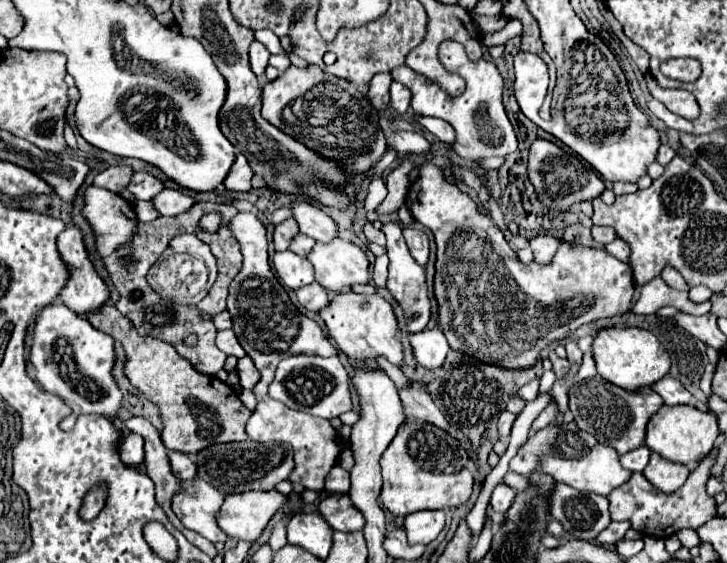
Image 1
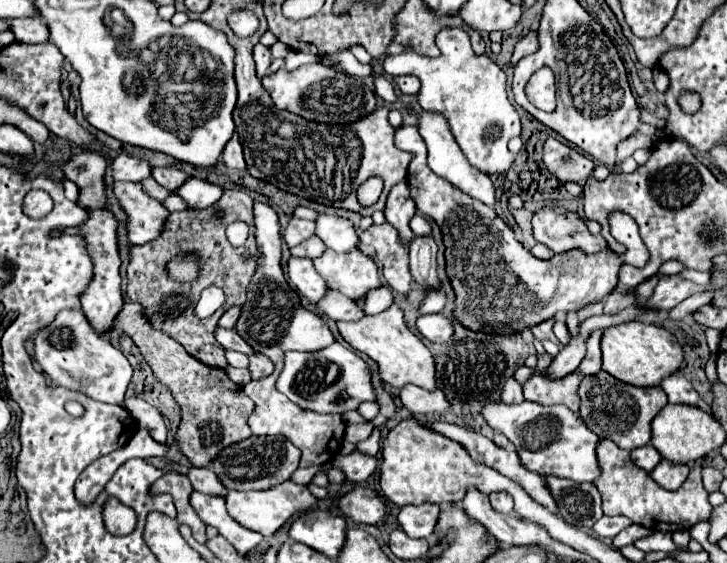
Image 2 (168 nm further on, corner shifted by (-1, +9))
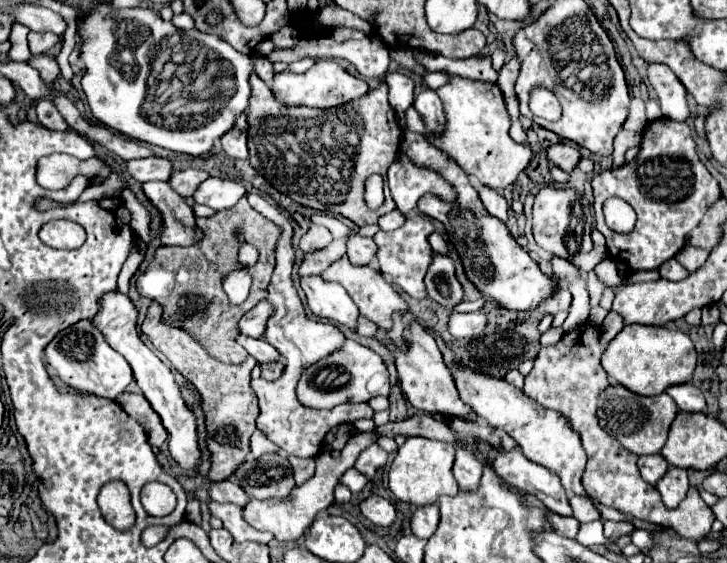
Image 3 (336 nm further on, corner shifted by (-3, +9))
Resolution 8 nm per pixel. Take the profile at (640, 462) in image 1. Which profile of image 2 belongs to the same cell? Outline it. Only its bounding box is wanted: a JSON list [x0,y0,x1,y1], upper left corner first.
[631,444,661,472]

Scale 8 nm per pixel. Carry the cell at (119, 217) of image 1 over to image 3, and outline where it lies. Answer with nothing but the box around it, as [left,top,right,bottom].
[141,182,201,246]

